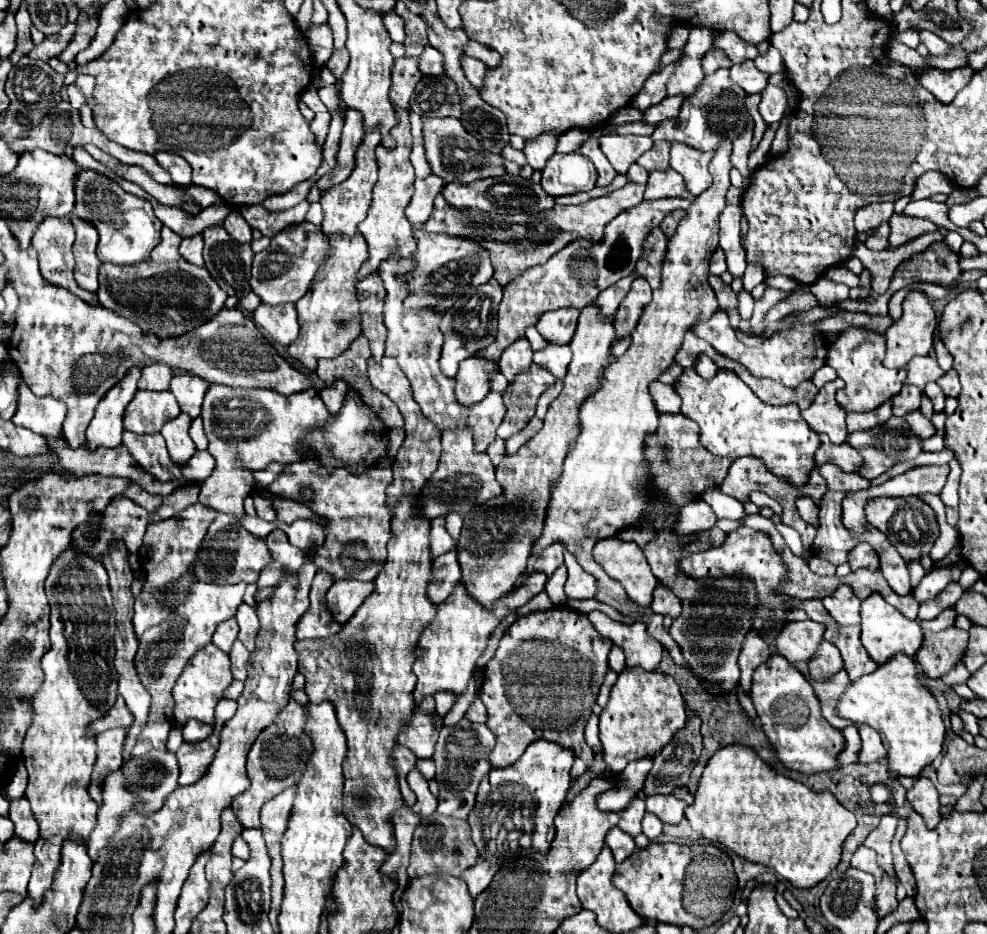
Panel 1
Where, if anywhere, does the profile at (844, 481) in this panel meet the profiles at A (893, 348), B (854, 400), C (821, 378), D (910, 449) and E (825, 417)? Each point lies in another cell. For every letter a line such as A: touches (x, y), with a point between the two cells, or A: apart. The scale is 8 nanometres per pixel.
A: apart
B: apart
C: apart
D: touches (863, 476)
E: apart

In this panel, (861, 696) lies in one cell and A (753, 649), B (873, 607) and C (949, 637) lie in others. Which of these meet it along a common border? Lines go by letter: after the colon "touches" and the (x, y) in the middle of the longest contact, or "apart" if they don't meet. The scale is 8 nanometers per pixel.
A: apart
B: touches (894, 656)
C: touches (917, 666)

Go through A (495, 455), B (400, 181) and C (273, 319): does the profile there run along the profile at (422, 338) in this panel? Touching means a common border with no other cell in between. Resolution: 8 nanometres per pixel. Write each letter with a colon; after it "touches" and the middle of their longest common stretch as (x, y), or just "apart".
A: touches (489, 444)
B: touches (391, 257)
C: apart

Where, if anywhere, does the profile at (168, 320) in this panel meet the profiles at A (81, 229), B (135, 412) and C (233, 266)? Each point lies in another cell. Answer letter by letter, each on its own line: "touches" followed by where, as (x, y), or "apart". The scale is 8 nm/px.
A: touches (98, 277)
B: apart
C: touches (216, 281)

